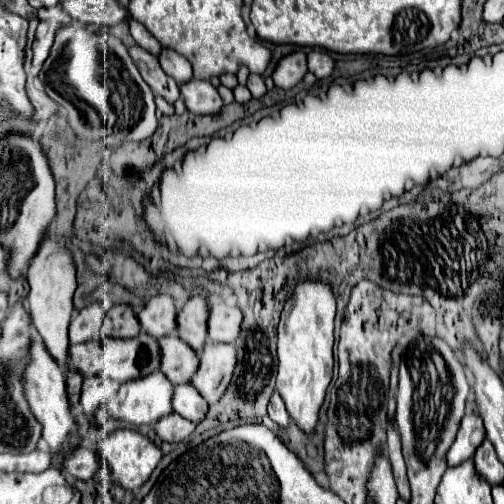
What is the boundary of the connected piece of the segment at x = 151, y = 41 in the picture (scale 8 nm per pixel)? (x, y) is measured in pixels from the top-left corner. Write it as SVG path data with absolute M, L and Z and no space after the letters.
M130 20L130 34L132 34L132 38L136 40L136 44L138 44L140 48L148 50L148 52L154 54L154 56L160 54L160 50L162 50L160 42L158 42L144 26L140 26L136 20Z

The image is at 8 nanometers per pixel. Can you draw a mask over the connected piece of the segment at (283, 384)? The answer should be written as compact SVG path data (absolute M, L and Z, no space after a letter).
M302 280L286 300L278 324L278 380L276 390L286 402L290 418L300 430L310 432L318 422L326 388L332 380L332 344L334 344L336 296L322 280Z

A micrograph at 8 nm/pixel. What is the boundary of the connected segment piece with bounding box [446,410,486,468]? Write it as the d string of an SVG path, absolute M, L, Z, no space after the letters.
M468 410L466 418L462 418L462 424L456 440L452 442L452 448L448 448L448 456L446 456L448 468L458 466L468 458L472 458L472 454L476 452L476 448L482 444L484 438L486 438L486 430L482 420L472 410Z

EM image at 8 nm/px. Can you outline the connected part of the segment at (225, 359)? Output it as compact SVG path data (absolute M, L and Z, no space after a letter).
M206 344L200 356L200 368L190 384L208 400L208 404L214 404L226 392L236 364L238 358L232 344Z

